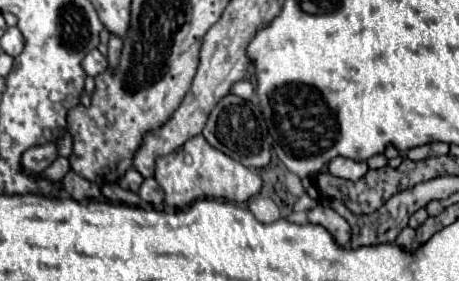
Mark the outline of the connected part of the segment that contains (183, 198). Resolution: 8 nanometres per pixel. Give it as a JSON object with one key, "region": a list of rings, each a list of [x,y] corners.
{"region":[[[203,135],[189,139],[177,151],[163,155],[155,161],[155,181],[165,191],[165,203],[169,207],[185,207],[197,199],[225,199],[231,203],[245,203],[261,191],[261,177],[219,149],[211,147]]]}

